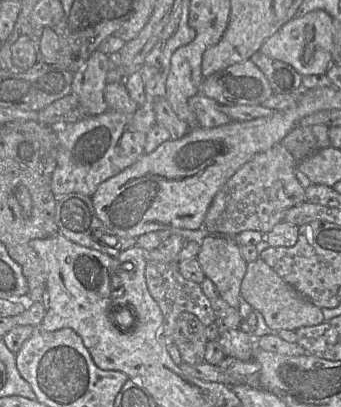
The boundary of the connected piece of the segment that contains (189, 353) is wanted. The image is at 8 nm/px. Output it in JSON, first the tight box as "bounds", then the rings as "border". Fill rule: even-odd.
{"bounds":[174,312,207,365],"border":[[[189,312],[181,313],[175,324],[174,343],[183,362],[196,365],[205,361],[207,345],[206,327],[198,317]]]}

